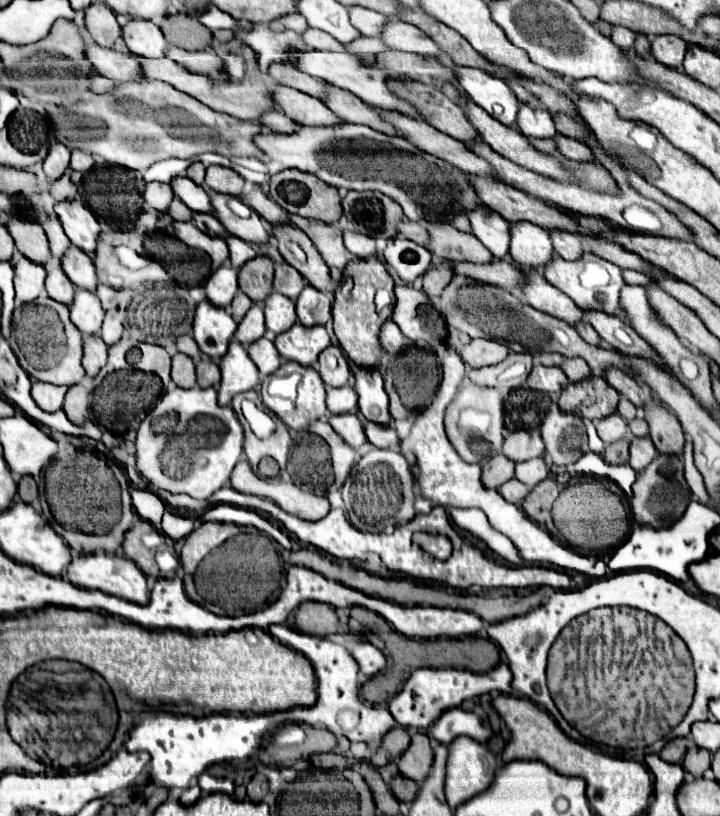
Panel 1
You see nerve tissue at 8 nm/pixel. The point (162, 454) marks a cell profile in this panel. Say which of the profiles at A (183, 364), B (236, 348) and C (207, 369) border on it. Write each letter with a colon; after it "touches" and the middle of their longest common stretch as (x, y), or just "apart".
A: touches (185, 388)
B: touches (218, 401)
C: touches (207, 388)

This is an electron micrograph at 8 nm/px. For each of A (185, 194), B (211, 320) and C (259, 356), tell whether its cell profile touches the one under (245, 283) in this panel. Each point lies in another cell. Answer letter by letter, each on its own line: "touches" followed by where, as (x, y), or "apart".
A: apart
B: apart
C: apart

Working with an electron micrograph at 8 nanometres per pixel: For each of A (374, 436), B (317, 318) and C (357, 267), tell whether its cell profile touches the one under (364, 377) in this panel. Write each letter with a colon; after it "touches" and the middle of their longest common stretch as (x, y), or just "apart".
A: touches (376, 423)
B: apart
C: touches (366, 368)

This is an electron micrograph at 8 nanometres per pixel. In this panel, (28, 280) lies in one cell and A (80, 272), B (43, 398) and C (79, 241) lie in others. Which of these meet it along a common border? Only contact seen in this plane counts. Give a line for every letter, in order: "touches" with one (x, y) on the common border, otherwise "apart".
A: apart
B: apart
C: apart

